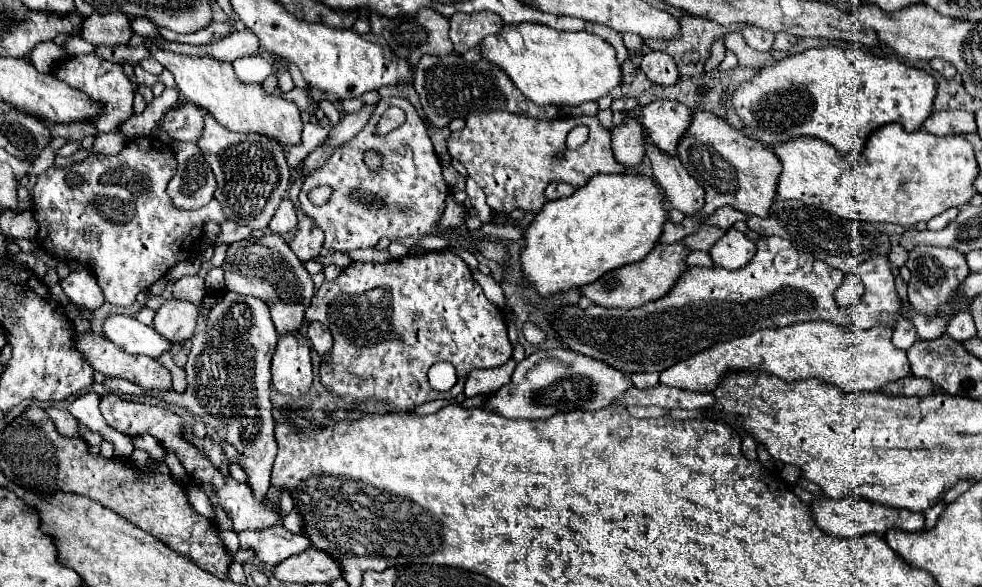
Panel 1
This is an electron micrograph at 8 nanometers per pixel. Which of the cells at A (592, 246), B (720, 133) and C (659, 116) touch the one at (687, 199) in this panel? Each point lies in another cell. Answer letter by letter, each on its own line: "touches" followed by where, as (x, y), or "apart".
A: touches (660, 189)
B: touches (696, 181)
C: touches (660, 150)

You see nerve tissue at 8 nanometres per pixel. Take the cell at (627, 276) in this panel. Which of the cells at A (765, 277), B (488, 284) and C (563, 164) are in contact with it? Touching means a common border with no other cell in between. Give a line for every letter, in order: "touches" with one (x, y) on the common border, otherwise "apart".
A: touches (643, 303)
B: apart
C: apart

